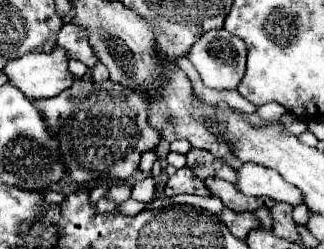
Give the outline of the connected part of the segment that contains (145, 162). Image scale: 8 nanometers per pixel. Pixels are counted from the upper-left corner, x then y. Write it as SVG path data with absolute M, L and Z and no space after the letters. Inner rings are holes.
M145 151L145 155L141 157L141 165L139 165L139 171L141 171L143 177L149 177L151 175L151 167L153 167L155 161L157 161L155 151Z

